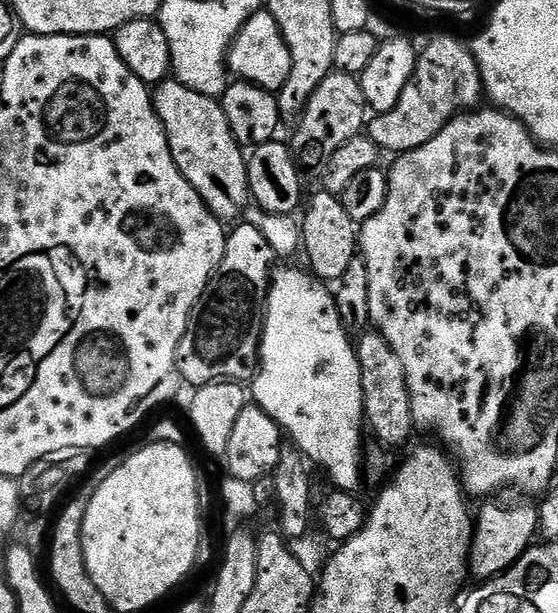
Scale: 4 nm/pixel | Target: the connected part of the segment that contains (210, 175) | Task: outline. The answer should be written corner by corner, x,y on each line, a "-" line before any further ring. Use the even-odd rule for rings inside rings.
175,78
161,80
159,84
151,89
152,106
156,111
164,134
168,139
170,154
178,166
178,170
198,190
202,202
207,208
219,218
221,222
235,221
244,203
249,203
250,195
247,180
247,159
245,149
234,138
230,126
226,122
223,103
219,99
202,94
198,90
190,90
185,84
181,84

